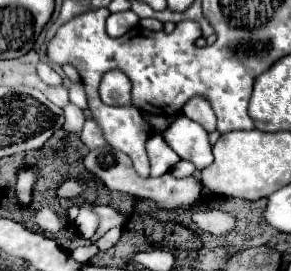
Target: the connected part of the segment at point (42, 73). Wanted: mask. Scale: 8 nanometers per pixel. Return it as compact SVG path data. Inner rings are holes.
M39 61L39 65L37 65L37 75L39 75L45 83L49 83L49 85L61 83L61 77L59 77L47 63L43 63L43 61Z

